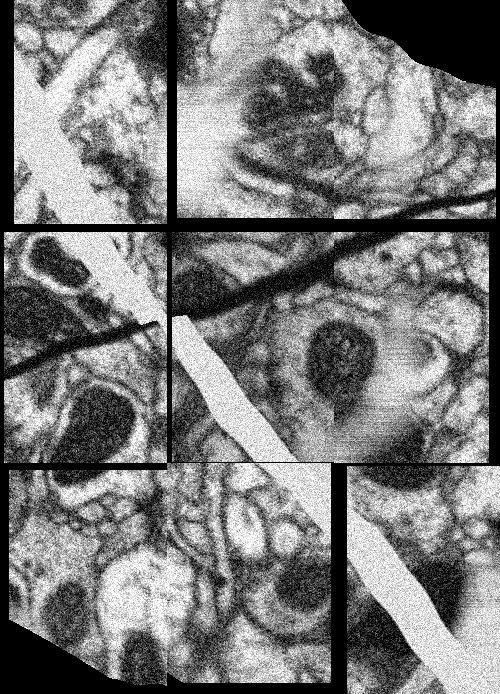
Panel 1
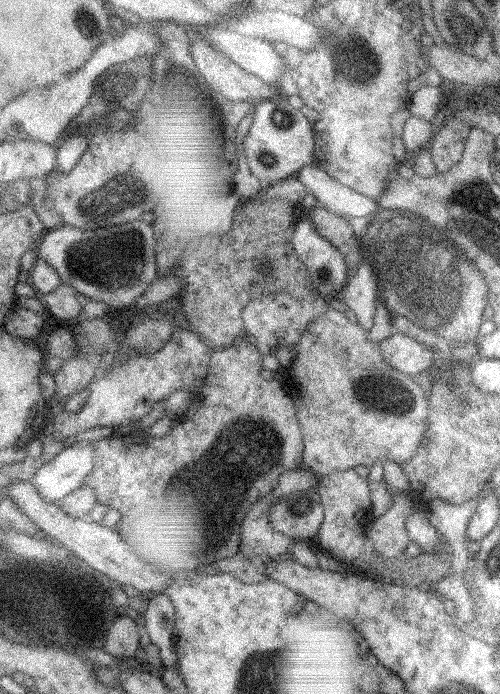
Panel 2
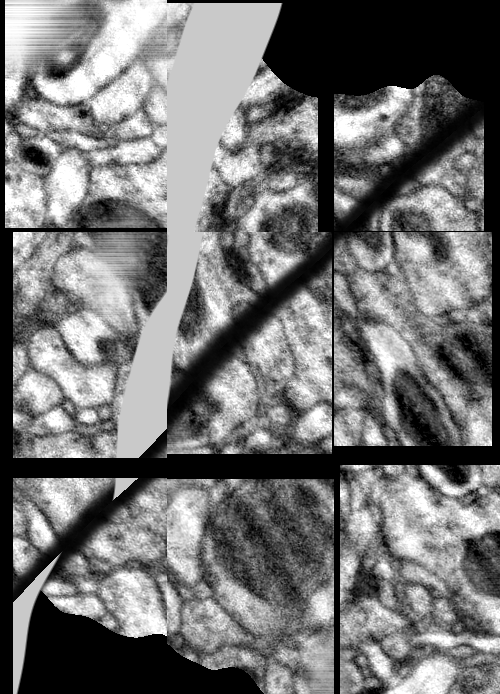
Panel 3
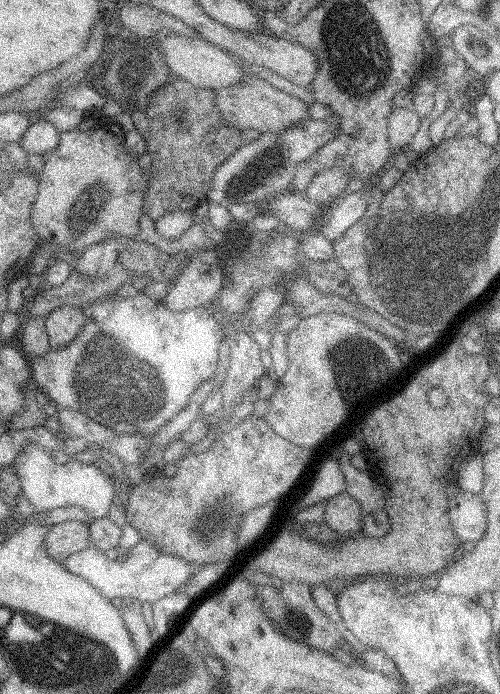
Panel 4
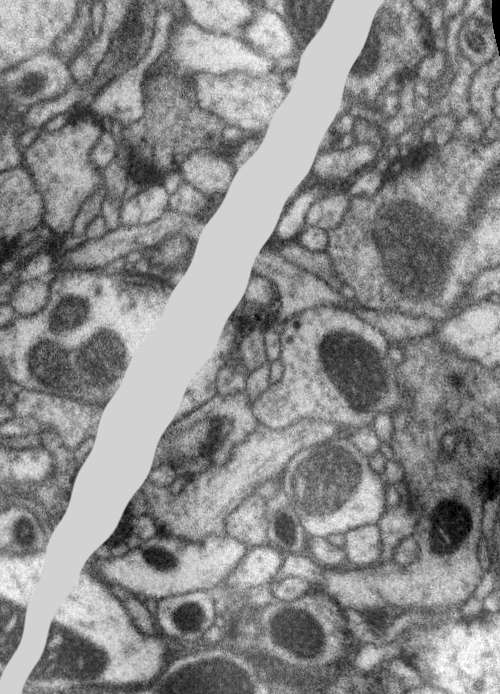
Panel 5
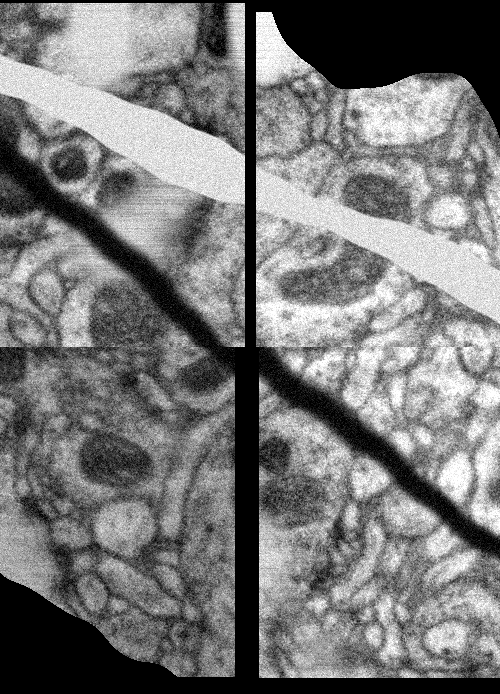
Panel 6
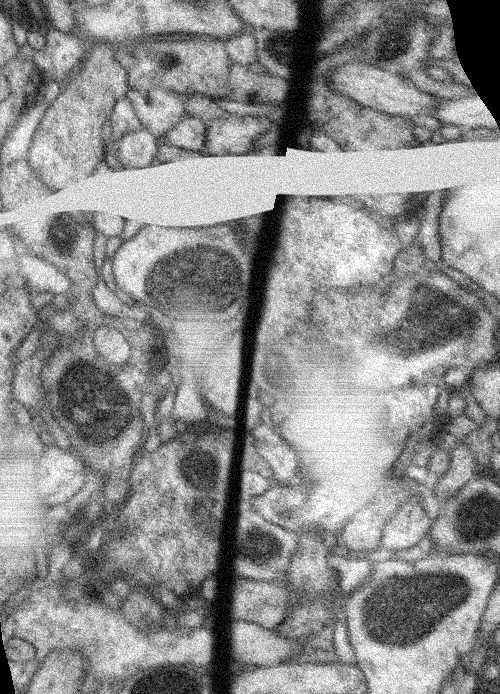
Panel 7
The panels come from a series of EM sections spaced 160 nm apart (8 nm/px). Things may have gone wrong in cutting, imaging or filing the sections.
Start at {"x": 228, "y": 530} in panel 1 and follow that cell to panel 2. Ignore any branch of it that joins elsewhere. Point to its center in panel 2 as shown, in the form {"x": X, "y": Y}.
{"x": 60, "y": 477}

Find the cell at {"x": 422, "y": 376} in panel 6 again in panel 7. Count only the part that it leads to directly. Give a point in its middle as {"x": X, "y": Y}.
{"x": 408, "y": 524}

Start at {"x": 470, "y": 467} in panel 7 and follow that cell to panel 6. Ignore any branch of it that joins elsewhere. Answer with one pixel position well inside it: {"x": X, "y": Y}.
{"x": 475, "y": 351}

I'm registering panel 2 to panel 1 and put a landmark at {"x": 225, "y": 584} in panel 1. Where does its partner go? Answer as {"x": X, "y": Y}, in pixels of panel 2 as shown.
{"x": 35, "y": 457}

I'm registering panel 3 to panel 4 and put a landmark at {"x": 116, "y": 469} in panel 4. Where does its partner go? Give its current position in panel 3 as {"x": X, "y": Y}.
{"x": 227, "y": 193}

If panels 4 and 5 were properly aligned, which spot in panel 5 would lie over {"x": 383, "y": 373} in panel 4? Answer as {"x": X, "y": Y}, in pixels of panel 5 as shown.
{"x": 386, "y": 366}

